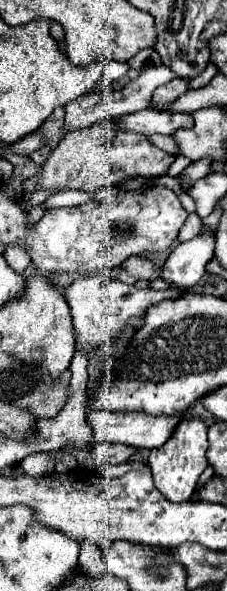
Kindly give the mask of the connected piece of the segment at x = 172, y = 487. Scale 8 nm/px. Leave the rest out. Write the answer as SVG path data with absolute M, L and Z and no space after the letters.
M183 419L175 429L169 441L161 447L155 447L149 455L149 467L153 473L155 487L175 503L189 501L193 489L197 489L197 481L207 467L207 425L201 419Z

